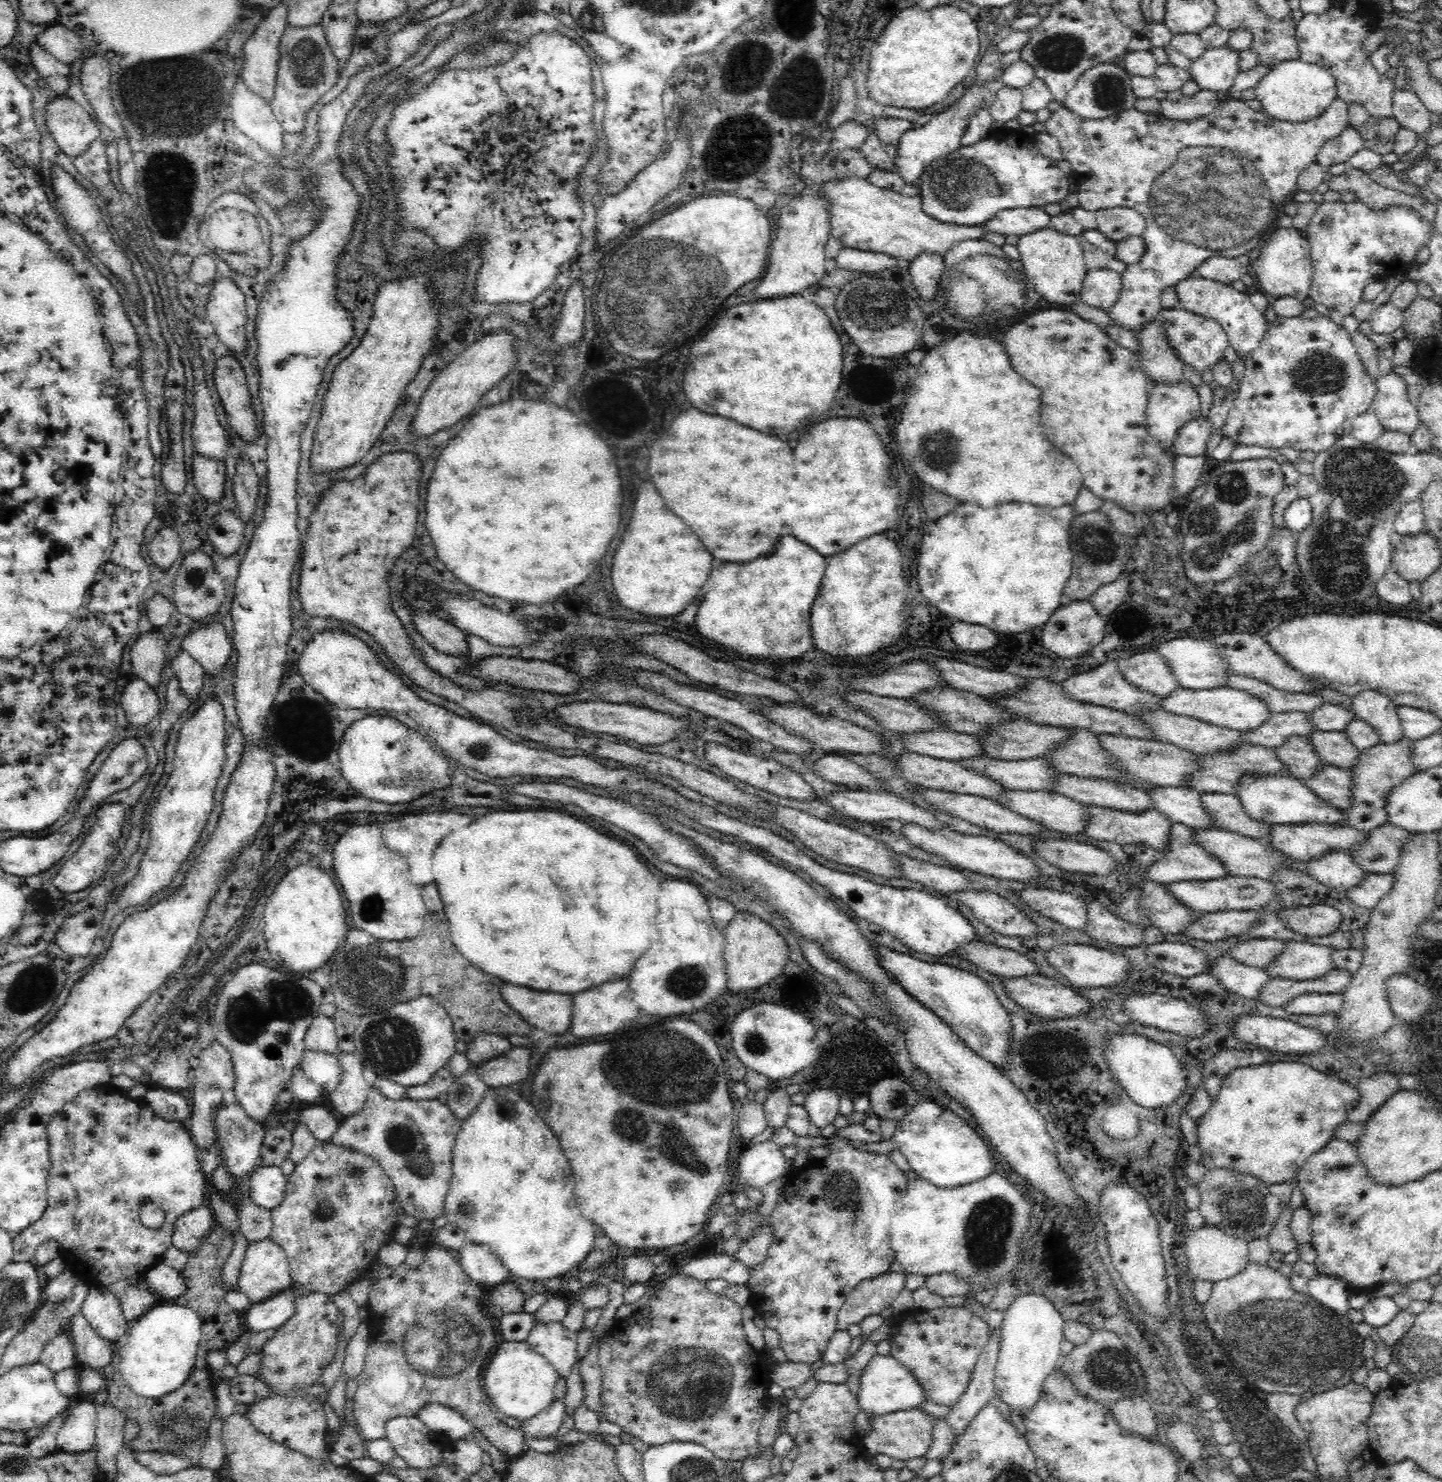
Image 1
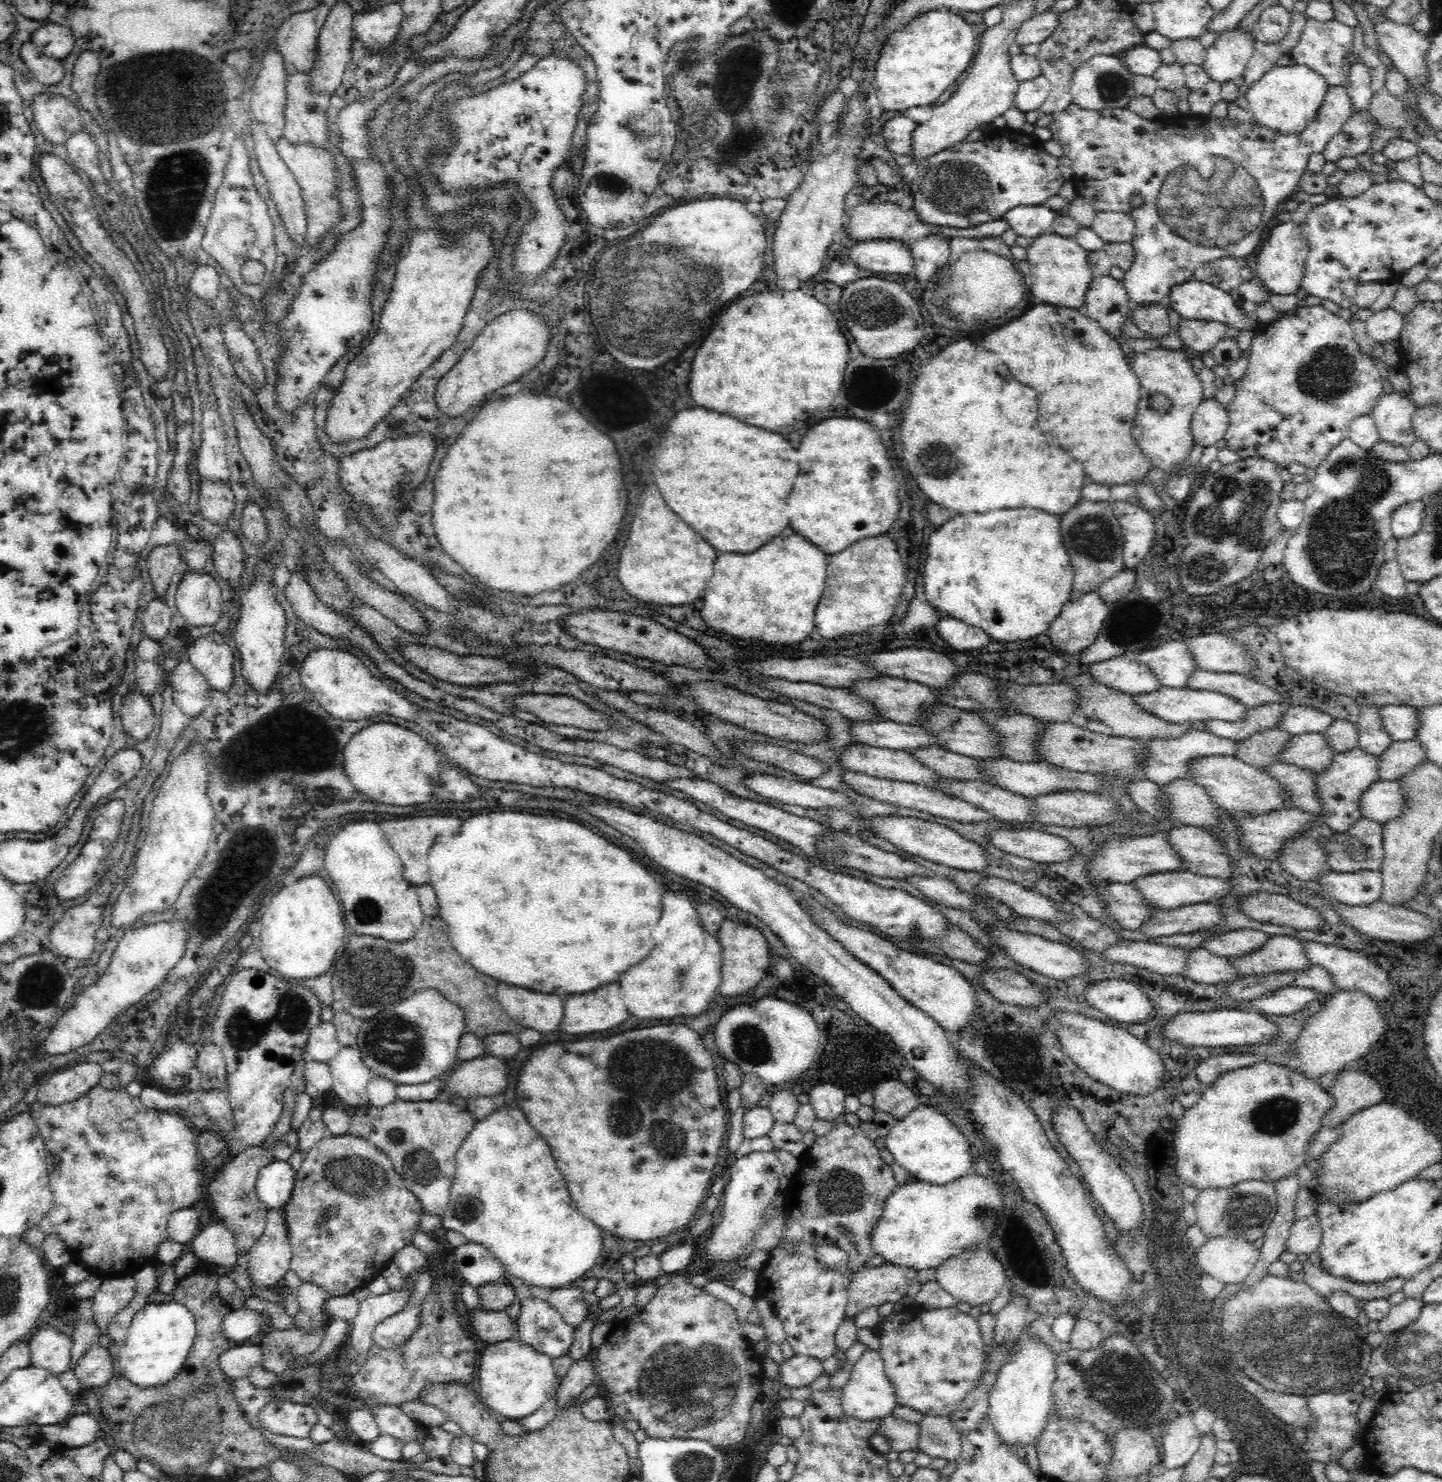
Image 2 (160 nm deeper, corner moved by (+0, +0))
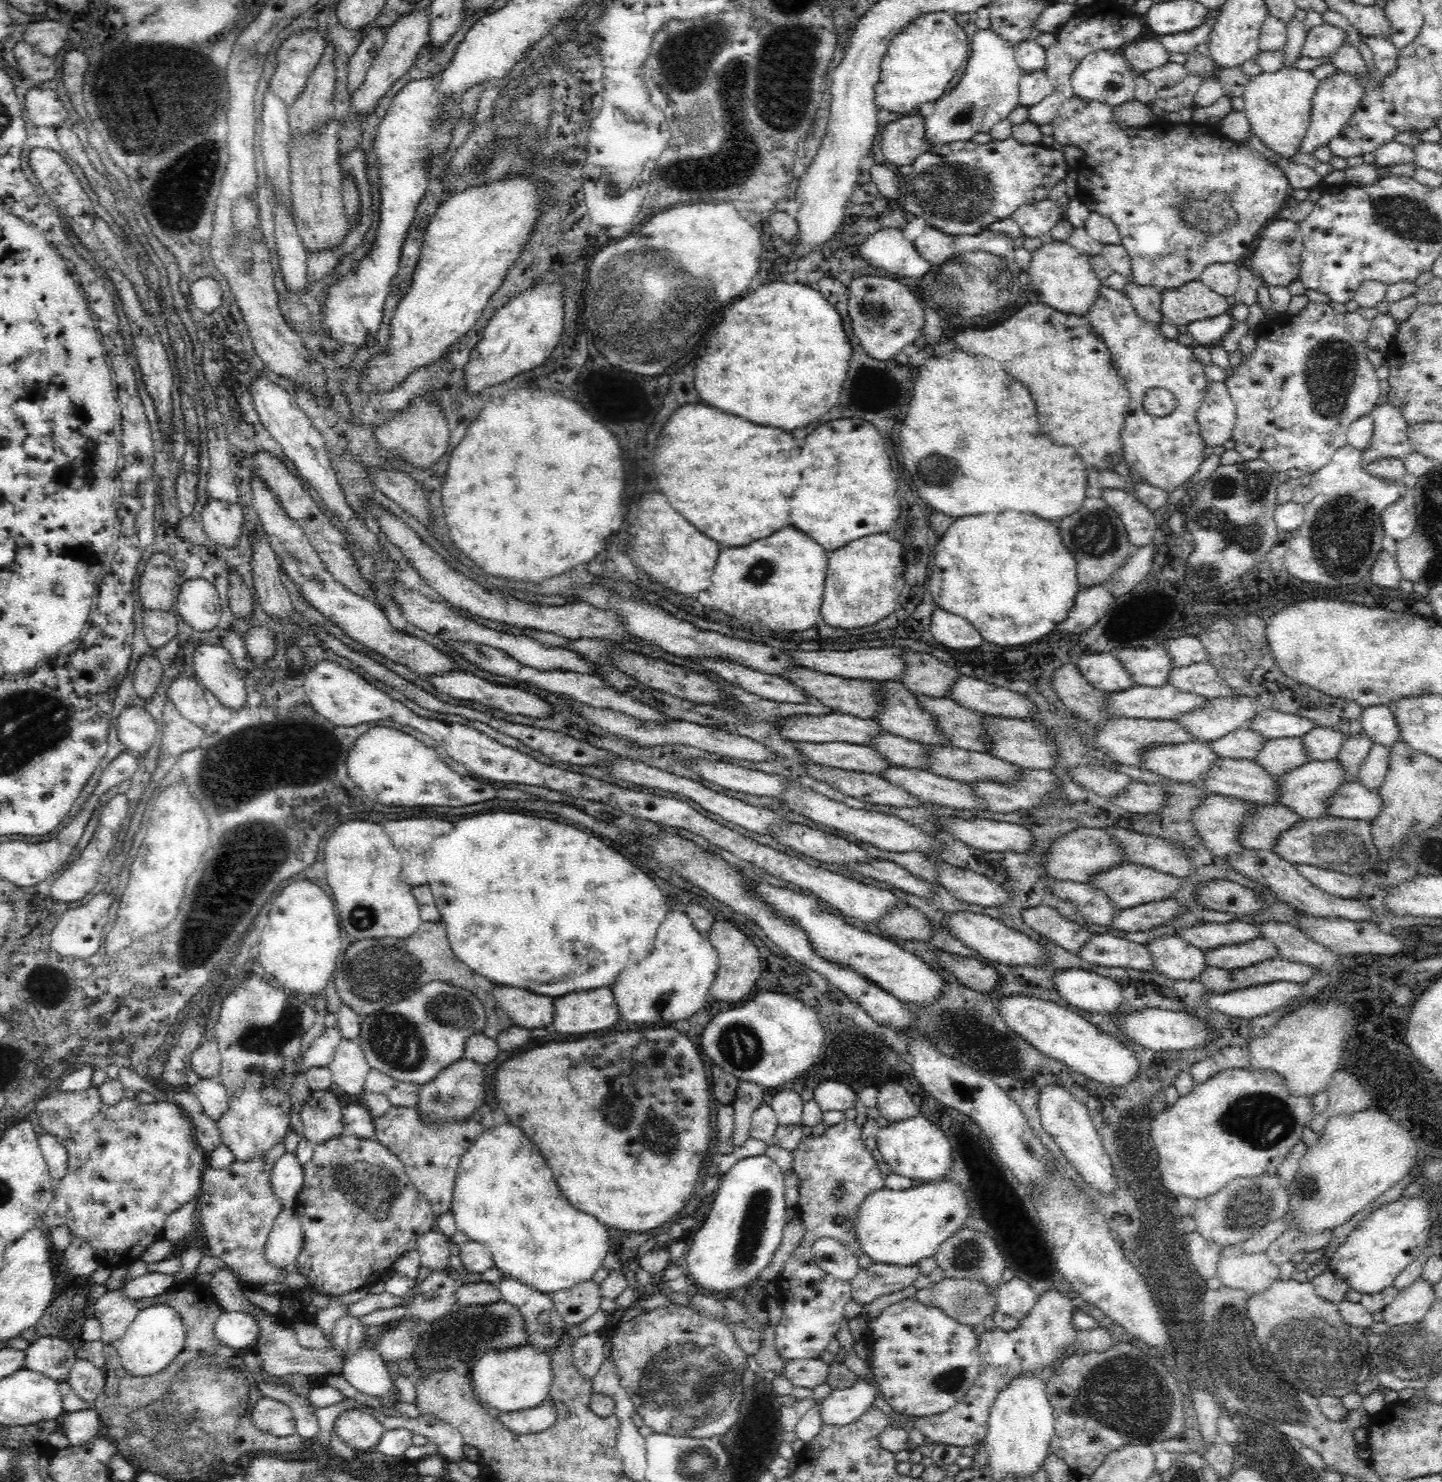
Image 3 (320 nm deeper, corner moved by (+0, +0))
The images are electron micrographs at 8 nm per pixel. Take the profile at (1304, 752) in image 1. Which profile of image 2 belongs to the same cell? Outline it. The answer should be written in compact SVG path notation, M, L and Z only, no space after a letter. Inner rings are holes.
M1278 728L1260 730L1248 738L1236 740L1236 753L1234 757L1256 768L1264 768L1270 764L1278 763L1276 754L1284 748L1290 735Z

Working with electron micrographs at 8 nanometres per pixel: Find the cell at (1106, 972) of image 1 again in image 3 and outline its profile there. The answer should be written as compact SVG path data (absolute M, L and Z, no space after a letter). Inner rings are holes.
M974 911L946 912L941 926L953 939L959 940L964 946L981 954L987 960L1002 962L1008 966L1024 966L1024 964L1044 966L1048 964L1048 958L1046 958L1048 952L1045 952L1044 948L1040 948L1036 942L1032 942L1021 932L1006 927L991 916Z

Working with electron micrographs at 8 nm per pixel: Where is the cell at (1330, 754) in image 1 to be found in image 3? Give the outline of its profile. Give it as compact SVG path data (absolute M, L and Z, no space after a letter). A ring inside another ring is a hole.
M1282 737L1265 740L1256 756L1254 763L1272 776L1286 774L1308 761L1302 739L1300 737Z

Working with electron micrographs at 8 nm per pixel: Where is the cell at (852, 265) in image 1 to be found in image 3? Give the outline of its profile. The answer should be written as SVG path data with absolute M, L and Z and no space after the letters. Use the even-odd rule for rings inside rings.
M895 228L880 229L862 243L862 258L872 266L884 268L892 274L923 278L934 266L916 250L903 231Z

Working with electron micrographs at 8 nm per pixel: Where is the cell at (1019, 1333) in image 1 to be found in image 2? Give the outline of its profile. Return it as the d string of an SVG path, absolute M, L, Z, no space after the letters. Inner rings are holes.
M1020 1330L1021 1335L1016 1339L1020 1343L1020 1350L1013 1355L1012 1362L1004 1363L997 1372L996 1382L989 1392L989 1422L993 1424L996 1435L1008 1450L1012 1450L1016 1445L1025 1448L1032 1445L1036 1448L1039 1434L1048 1426L1048 1416L1053 1413L1052 1385L1056 1378L1055 1363L1056 1356L1048 1349L1043 1340L1028 1334L1025 1330Z

